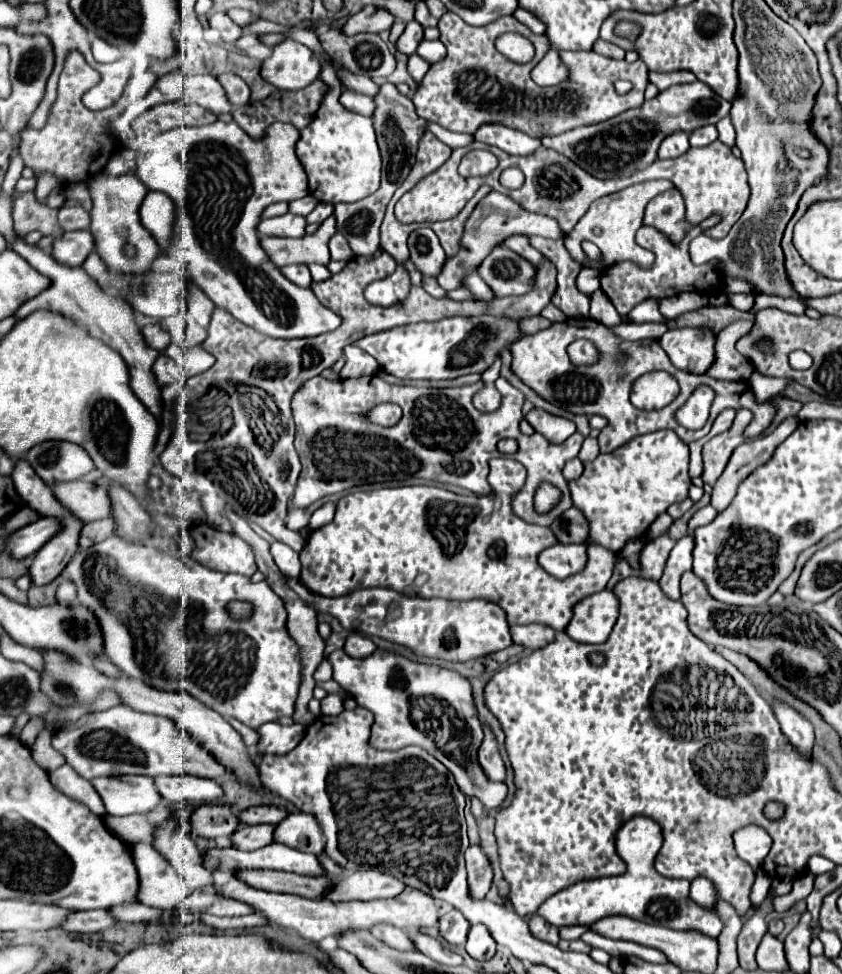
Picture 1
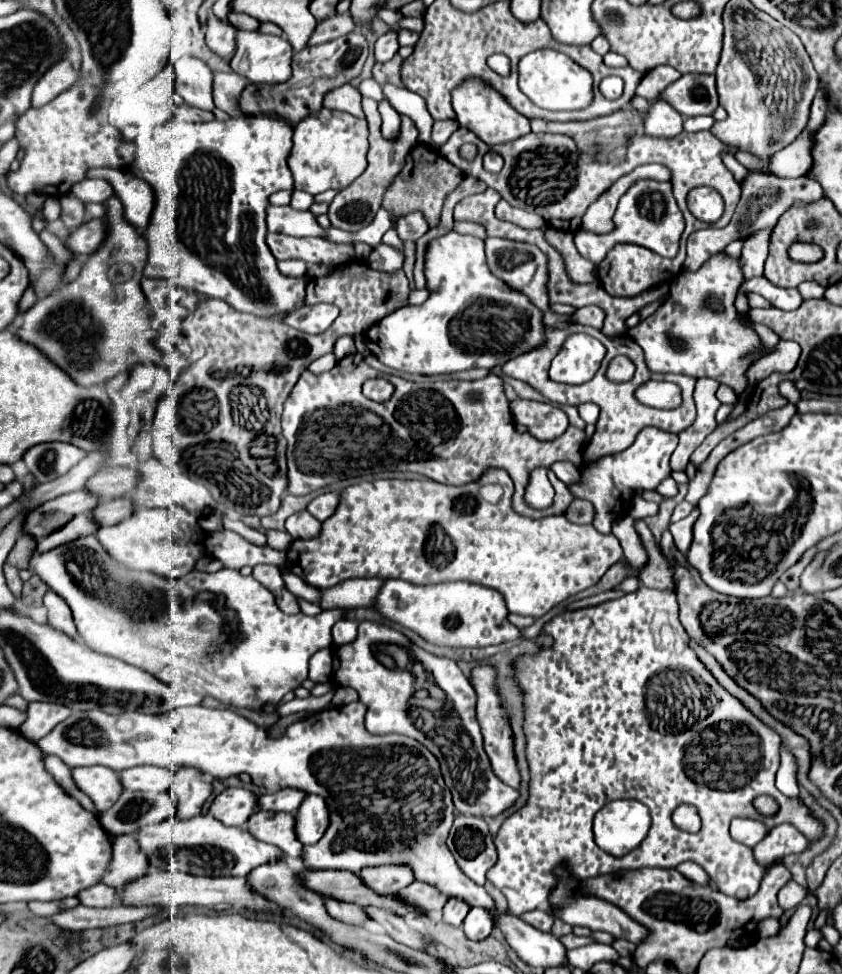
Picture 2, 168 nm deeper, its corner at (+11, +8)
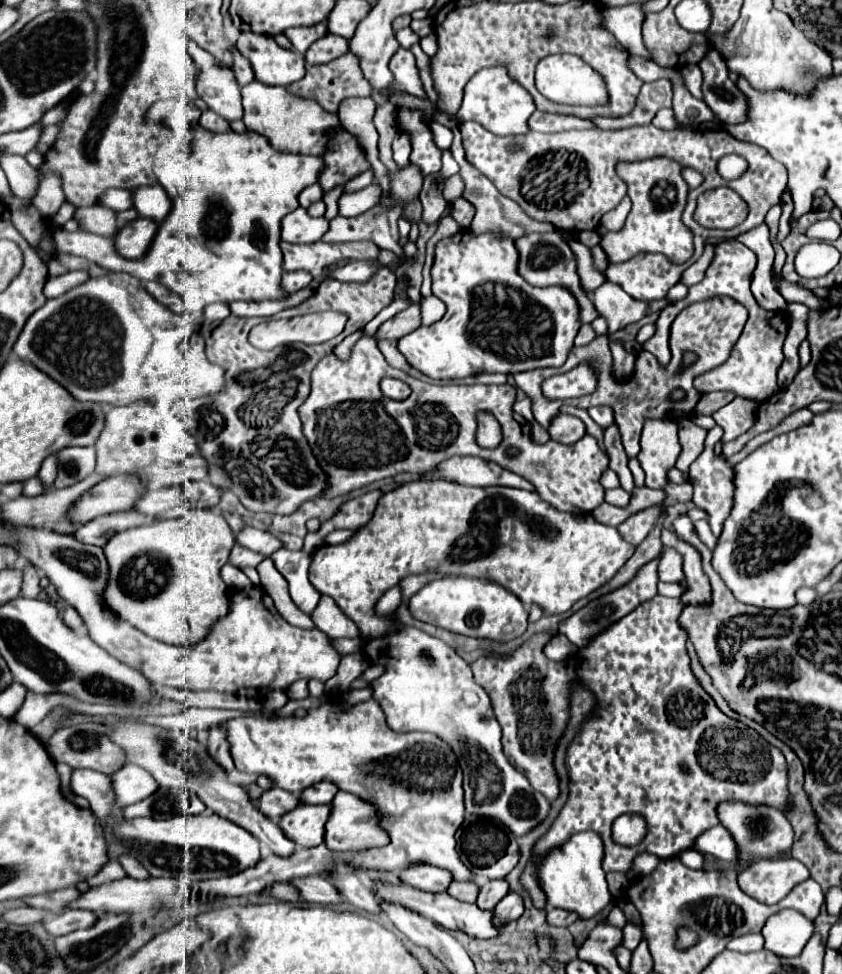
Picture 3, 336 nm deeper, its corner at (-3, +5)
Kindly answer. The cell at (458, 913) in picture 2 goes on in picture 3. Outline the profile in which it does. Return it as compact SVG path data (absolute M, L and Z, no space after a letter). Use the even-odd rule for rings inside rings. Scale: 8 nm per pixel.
M487 880L481 884L481 892L477 898L477 904L483 906L483 910L491 910L497 906L497 902L507 894L507 880Z

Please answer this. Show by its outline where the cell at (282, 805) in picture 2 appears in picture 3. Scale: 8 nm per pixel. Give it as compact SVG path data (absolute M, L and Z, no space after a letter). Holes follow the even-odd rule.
M317 782L313 786L309 786L303 792L303 802L305 804L327 804L335 798L335 794L339 792L339 786L333 782Z

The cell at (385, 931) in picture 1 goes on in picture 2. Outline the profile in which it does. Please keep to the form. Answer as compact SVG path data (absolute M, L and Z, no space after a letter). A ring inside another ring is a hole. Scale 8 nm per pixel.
M325 899L327 911L329 915L333 915L335 919L343 921L343 923L351 923L351 925L365 925L369 921L369 915L363 907L355 905L355 903L341 903L337 899Z

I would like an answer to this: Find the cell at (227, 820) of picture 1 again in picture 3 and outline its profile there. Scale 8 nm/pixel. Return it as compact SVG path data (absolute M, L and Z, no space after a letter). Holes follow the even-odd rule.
M271 788L263 792L261 800L257 802L259 810L263 810L263 814L267 814L273 820L281 820L283 814L295 810L299 804L301 804L301 798L297 794L281 790L281 788Z

